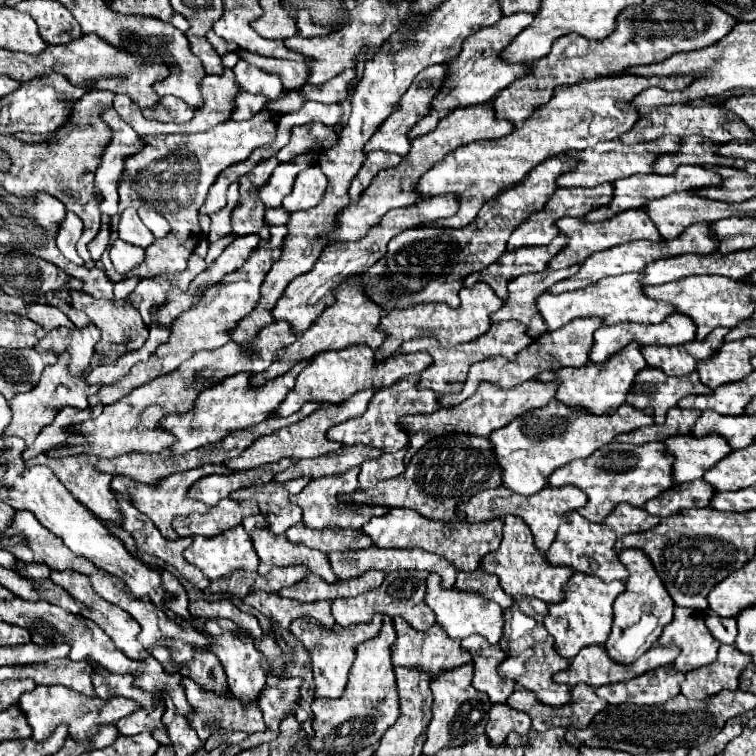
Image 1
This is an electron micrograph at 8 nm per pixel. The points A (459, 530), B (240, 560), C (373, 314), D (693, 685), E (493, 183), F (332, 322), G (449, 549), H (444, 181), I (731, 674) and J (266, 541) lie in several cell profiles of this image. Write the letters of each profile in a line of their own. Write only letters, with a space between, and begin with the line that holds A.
A G
B
C F
D I
E H
J

